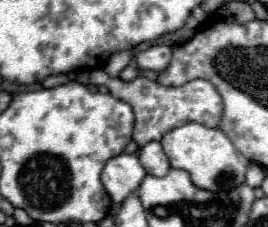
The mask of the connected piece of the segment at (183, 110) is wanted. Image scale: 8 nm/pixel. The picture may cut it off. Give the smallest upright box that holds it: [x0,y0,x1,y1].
[86,70,222,146]

